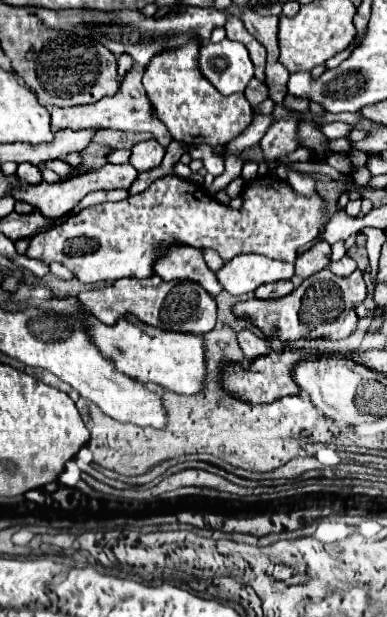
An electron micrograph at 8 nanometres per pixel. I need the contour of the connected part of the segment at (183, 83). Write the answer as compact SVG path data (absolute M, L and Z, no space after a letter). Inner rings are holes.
M192 38L184 46L178 46L176 50L164 50L164 54L156 54L156 58L152 58L152 62L148 62L144 70L142 84L146 88L148 100L152 102L156 116L160 118L160 122L164 122L174 140L186 146L192 144L208 144L212 148L226 146L230 140L234 140L250 126L254 118L254 108L250 106L244 94L222 96L200 74L200 66L196 66L200 46L202 46L200 38Z

